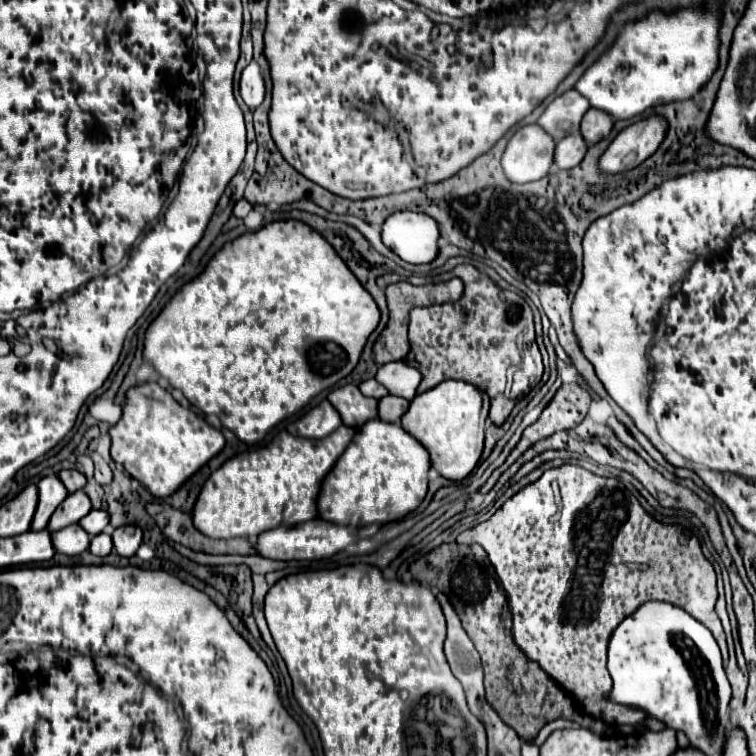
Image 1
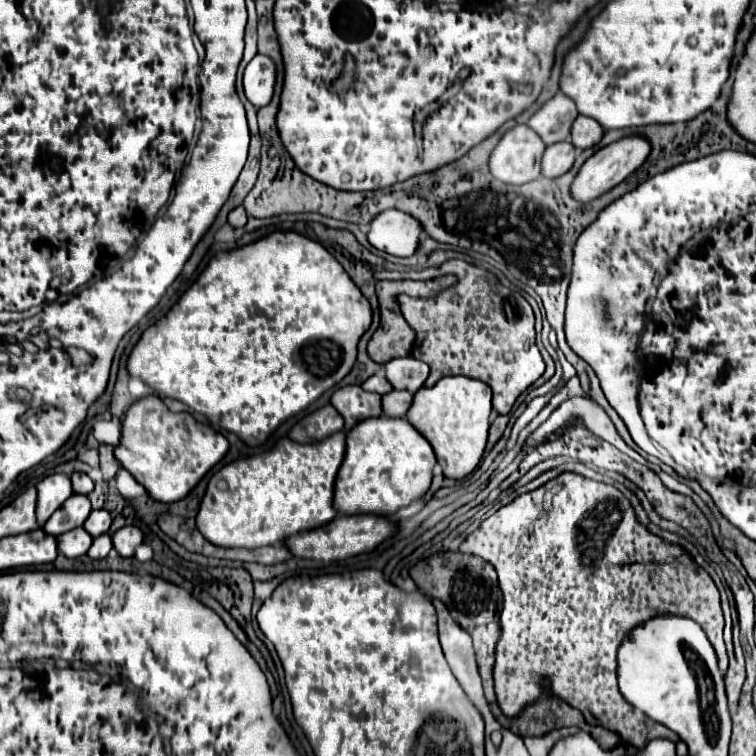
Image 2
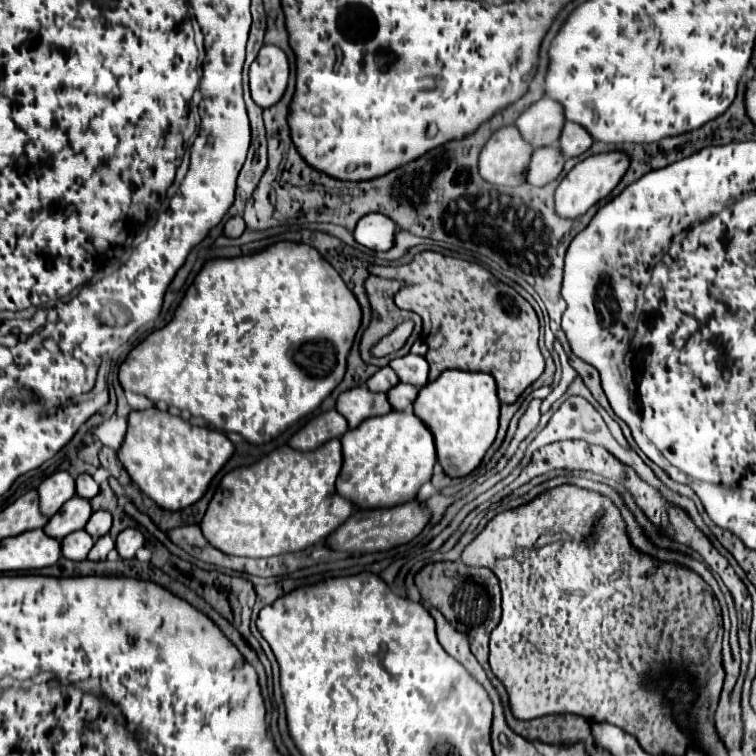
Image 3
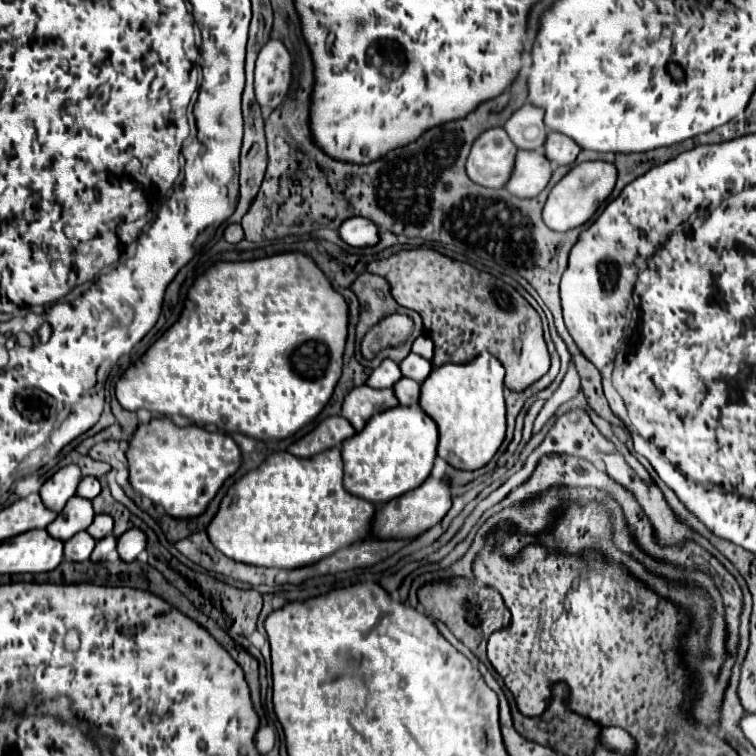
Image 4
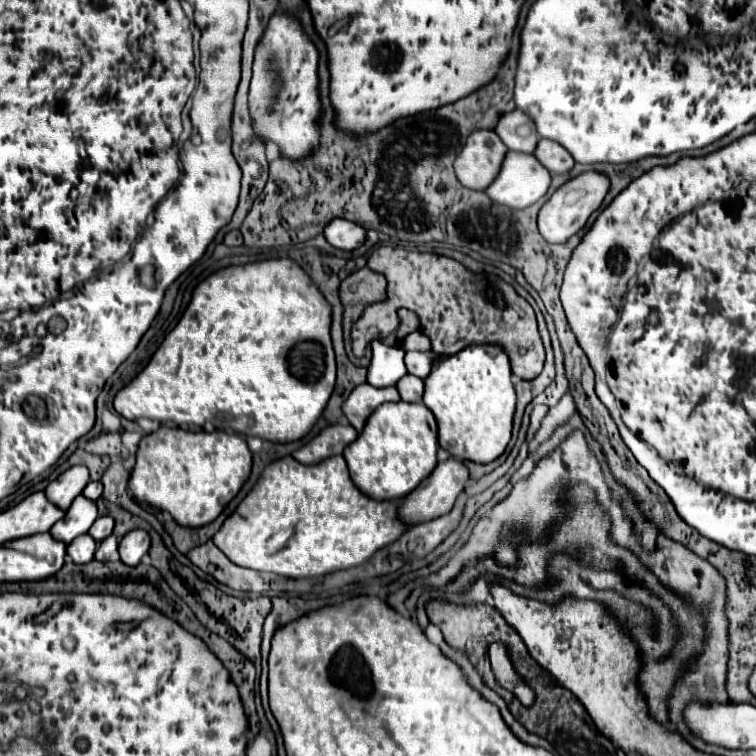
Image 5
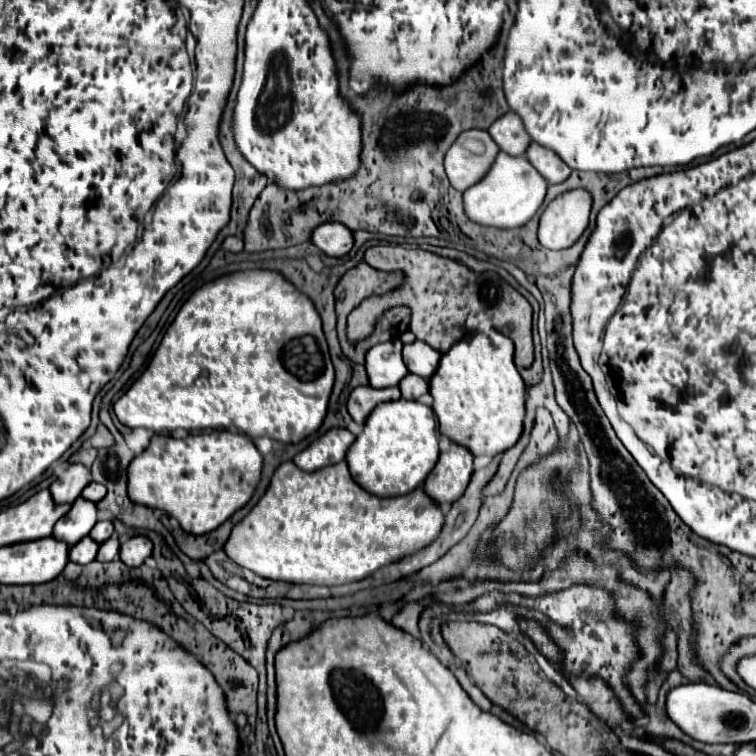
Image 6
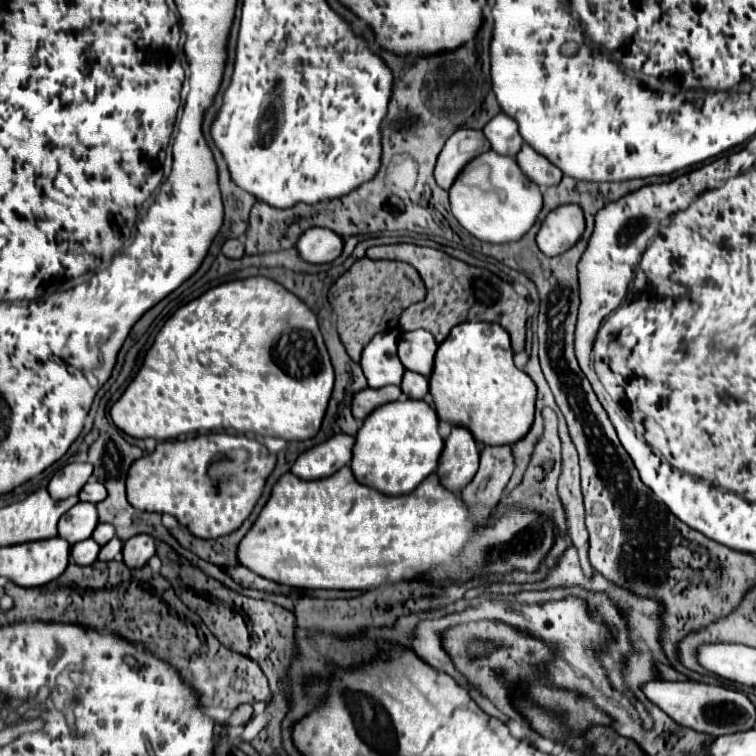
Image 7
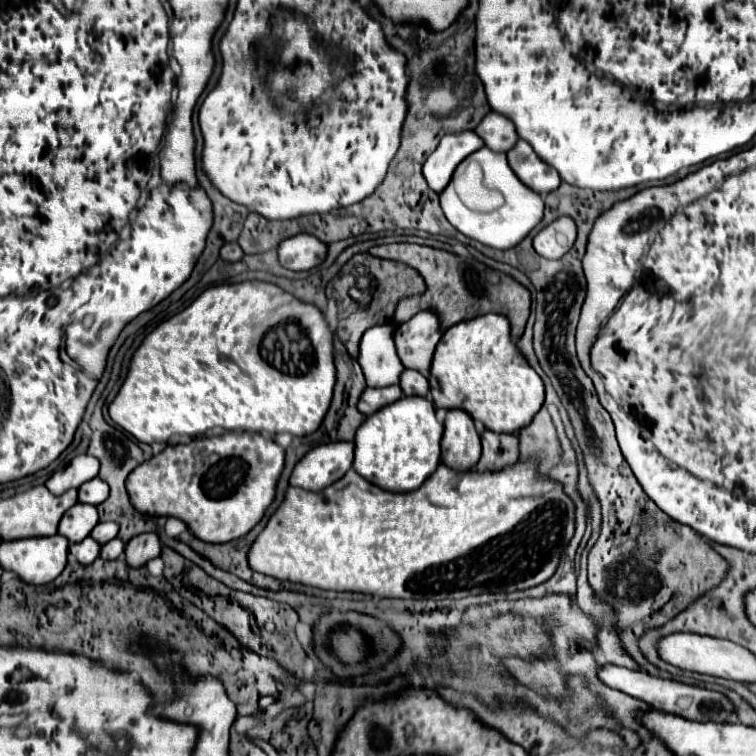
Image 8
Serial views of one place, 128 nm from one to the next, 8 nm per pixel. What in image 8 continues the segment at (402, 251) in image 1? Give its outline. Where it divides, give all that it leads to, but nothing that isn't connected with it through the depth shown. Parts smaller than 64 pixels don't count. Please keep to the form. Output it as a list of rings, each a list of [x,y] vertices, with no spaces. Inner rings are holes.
[[[296,234],[278,246],[278,262],[288,270],[310,270],[326,258],[326,246],[310,234]]]

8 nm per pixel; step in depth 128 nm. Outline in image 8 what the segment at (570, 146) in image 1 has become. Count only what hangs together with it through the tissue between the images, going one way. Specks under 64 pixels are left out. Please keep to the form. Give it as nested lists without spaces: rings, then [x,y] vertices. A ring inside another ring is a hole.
[[[486,146],[457,166],[448,186],[440,192],[440,206],[446,220],[458,232],[496,250],[508,250],[520,244],[544,214],[542,196],[528,190],[512,174],[504,152],[494,152]]]

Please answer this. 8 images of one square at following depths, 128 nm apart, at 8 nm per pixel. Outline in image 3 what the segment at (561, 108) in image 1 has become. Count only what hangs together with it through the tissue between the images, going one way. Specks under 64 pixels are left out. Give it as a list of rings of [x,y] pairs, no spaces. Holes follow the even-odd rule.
[[[542,98],[532,106],[528,106],[514,122],[522,138],[534,148],[556,146],[556,138],[560,136],[562,124],[564,116],[560,104],[548,98]]]

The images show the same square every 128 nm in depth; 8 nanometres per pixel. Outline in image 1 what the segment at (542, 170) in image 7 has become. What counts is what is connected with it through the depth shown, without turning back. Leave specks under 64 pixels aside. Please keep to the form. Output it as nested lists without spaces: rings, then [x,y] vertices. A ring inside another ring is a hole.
[[[588,110],[582,118],[580,134],[588,144],[596,144],[608,136],[608,132],[612,130],[612,124],[614,122],[612,118],[608,118],[608,114],[600,114],[600,110]]]

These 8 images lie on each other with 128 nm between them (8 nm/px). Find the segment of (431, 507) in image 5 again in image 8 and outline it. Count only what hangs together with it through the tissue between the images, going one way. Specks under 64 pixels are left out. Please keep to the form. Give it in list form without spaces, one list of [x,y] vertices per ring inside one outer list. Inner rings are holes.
[[[460,408],[448,410],[442,436],[442,462],[456,466],[456,470],[468,470],[468,466],[478,464],[480,450],[480,434],[472,416]]]

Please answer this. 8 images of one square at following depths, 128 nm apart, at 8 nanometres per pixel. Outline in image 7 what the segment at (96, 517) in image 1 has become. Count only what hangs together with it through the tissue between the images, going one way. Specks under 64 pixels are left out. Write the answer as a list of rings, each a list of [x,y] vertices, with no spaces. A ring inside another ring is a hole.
[[[98,524],[96,530],[94,530],[94,534],[92,534],[92,538],[94,538],[100,546],[108,544],[114,536],[116,536],[116,534],[114,534],[114,526],[110,526],[110,524]]]

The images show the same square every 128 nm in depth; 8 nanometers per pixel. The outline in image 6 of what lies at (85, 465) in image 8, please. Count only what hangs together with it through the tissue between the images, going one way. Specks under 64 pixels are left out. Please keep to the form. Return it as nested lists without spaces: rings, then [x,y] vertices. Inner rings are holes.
[[[72,464],[58,480],[50,484],[50,494],[56,504],[74,502],[90,480],[90,468],[86,468],[84,464]]]

